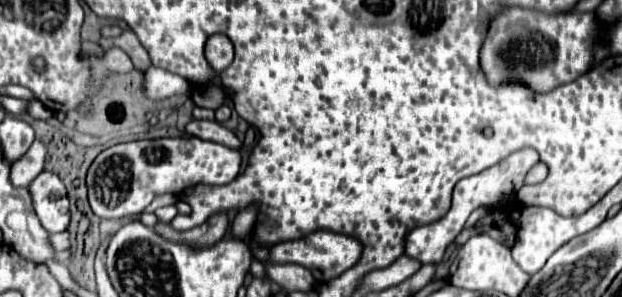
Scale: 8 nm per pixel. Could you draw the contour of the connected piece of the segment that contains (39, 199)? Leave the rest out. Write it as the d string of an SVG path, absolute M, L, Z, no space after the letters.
M40 172L28 188L42 226L48 232L64 232L70 222L70 210L62 180L52 172Z

